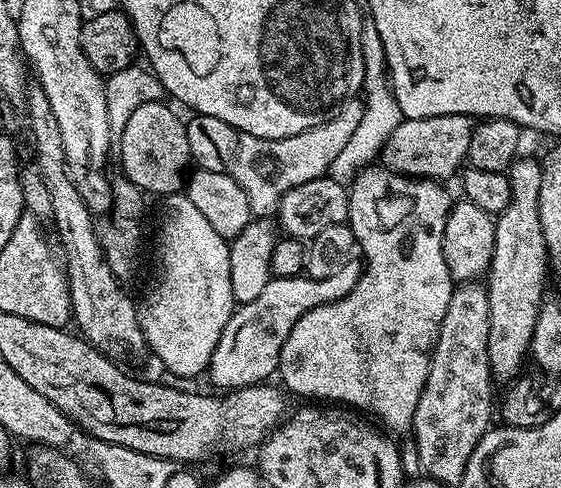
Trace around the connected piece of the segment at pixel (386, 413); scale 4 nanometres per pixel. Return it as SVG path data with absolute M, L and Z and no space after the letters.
M372 164L359 171L359 175L349 187L347 222L356 237L365 269L359 275L359 282L348 295L337 299L336 302L325 303L324 306L315 307L306 312L289 332L288 339L285 340L284 348L281 350L277 371L278 377L283 377L282 385L288 391L291 389L293 393L300 394L303 400L322 400L327 404L342 404L344 407L354 408L368 415L376 414L380 418L378 421L388 431L405 430L407 432L411 430L413 416L417 412L417 400L421 400L421 392L429 376L431 352L435 348L435 341L439 339L441 320L445 320L445 312L449 308L449 296L456 288L456 283L449 272L449 264L445 264L445 252L443 251L445 224L451 215L453 197L451 198L450 192L443 186L446 185L429 178L408 178L407 175L397 174L382 164Z

